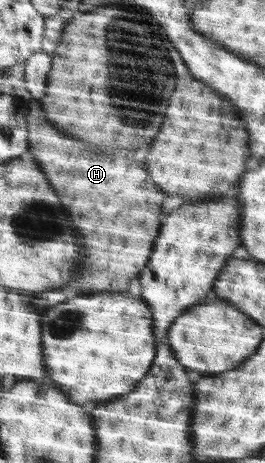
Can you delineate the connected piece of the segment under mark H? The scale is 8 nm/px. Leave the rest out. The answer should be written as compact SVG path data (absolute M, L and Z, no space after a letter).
M31 98L30 102L29 151L43 167L64 207L74 213L70 219L78 229L82 243L86 243L86 259L76 283L82 285L82 289L86 283L90 293L128 289L150 263L150 255L161 235L160 213L168 195L158 189L146 165L136 163L138 153L98 153L85 141L58 131L46 119L41 100Z

